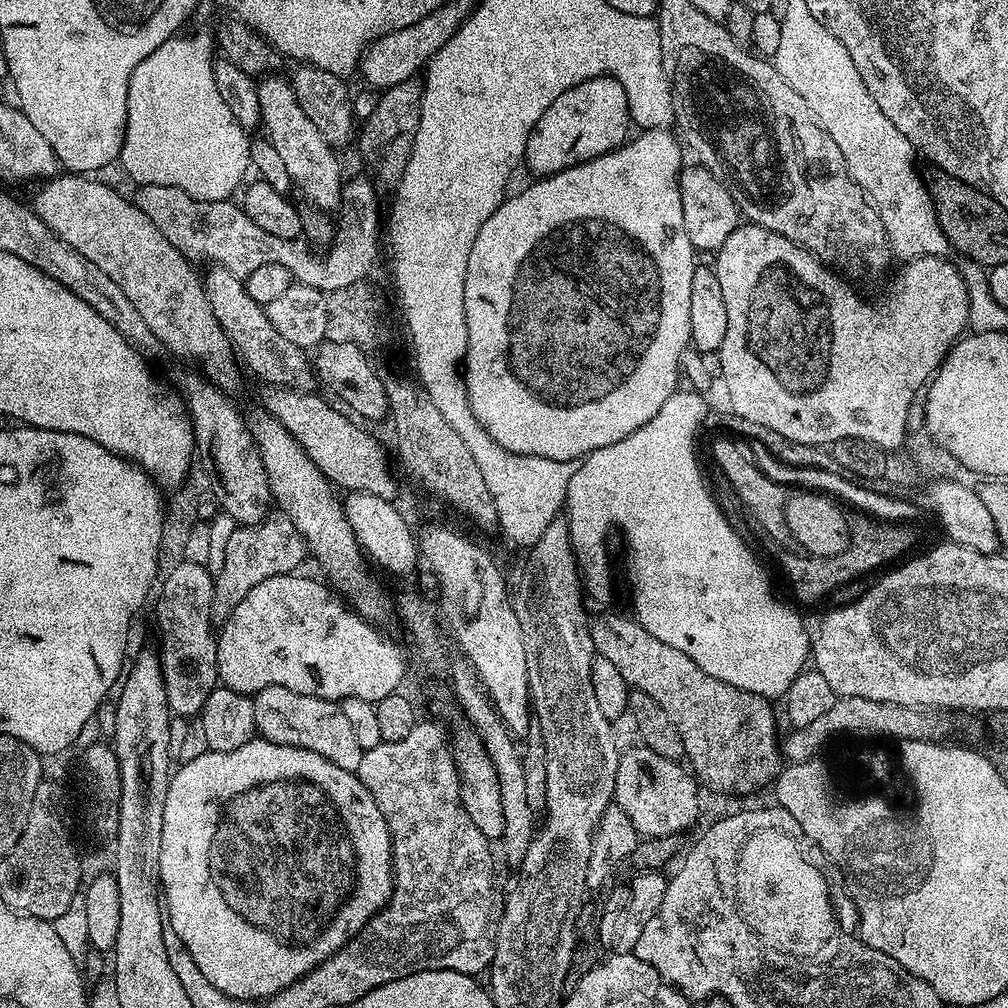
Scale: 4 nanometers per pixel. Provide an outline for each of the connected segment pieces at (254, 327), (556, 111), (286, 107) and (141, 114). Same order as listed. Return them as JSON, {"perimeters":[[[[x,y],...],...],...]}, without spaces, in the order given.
{"perimeters":[[[[212,266],[207,270],[209,272],[205,271],[202,276],[204,293],[243,367],[245,364],[258,379],[265,380],[265,385],[274,388],[295,388],[298,392],[313,391],[317,387],[318,377],[309,353],[294,346],[294,342],[282,338],[282,334],[274,330],[274,322],[270,322],[265,305],[250,298],[241,277],[230,274],[225,268]]],[[[599,76],[586,82],[578,82],[578,86],[570,86],[566,94],[558,94],[558,98],[550,102],[546,114],[542,114],[538,122],[532,125],[532,133],[526,142],[526,150],[522,157],[523,163],[526,168],[528,164],[533,177],[550,177],[556,172],[590,162],[602,154],[612,153],[614,149],[622,147],[629,139],[628,128],[630,129],[631,124],[632,115],[628,113],[628,99],[622,82],[618,82],[612,76]]],[[[268,74],[256,85],[262,124],[265,129],[268,127],[266,139],[278,150],[295,191],[300,191],[307,203],[325,210],[339,209],[346,176],[340,173],[337,149],[329,146],[326,138],[322,138],[322,133],[314,127],[314,122],[306,118],[302,106],[298,106],[298,98],[291,83],[282,77],[280,74]]],[[[192,36],[189,40],[180,40],[181,38],[173,38],[162,42],[162,46],[158,46],[158,50],[154,50],[154,54],[150,54],[150,58],[143,60],[134,70],[134,74],[130,78],[130,86],[128,87],[128,97],[126,98],[126,126],[124,127],[124,141],[122,142],[122,150],[120,151],[119,167],[124,167],[124,172],[133,180],[133,185],[153,184],[154,186],[172,186],[178,190],[182,190],[186,194],[190,194],[195,200],[227,200],[233,194],[232,191],[236,187],[241,187],[240,179],[250,172],[249,163],[249,133],[234,118],[234,114],[225,109],[222,102],[222,94],[218,94],[218,86],[214,86],[214,44],[211,39],[208,40],[204,36]]]]}

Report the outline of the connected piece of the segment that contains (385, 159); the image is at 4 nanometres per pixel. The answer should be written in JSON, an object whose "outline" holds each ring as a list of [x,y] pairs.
{"outline":[[[419,79],[398,82],[398,86],[385,88],[379,93],[374,112],[362,120],[358,128],[358,144],[366,163],[372,167],[371,175],[377,185],[392,188],[401,183],[404,171],[414,150],[414,138],[420,132],[420,107],[424,86]]]}

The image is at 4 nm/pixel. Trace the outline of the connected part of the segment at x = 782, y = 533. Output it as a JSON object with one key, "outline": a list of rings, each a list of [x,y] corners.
{"outline":[[[724,436],[721,440],[716,440],[712,444],[712,460],[720,467],[722,475],[728,479],[730,487],[736,491],[736,496],[748,507],[748,512],[760,523],[760,528],[772,540],[777,540],[780,544],[793,543],[790,534],[790,526],[786,526],[786,514],[784,513],[784,503],[789,498],[785,485],[771,481],[770,478],[762,474],[755,462],[754,453],[750,443],[745,440],[731,440]]]}

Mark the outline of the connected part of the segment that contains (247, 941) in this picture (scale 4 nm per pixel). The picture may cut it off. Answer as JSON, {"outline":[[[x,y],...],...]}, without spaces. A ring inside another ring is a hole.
{"outline":[[[253,738],[248,740],[242,746],[238,746],[238,750],[230,750],[229,752],[203,752],[198,758],[193,760],[185,760],[179,765],[181,768],[171,773],[168,781],[168,793],[166,794],[166,810],[162,814],[162,854],[160,855],[160,886],[162,889],[162,900],[166,905],[166,924],[174,935],[180,939],[183,951],[190,957],[194,958],[194,966],[198,966],[198,970],[202,970],[202,974],[206,978],[206,982],[213,984],[218,990],[222,990],[222,994],[226,994],[235,1000],[246,1000],[255,1002],[267,1001],[278,993],[286,990],[288,986],[294,982],[298,982],[310,970],[314,970],[317,964],[321,964],[325,958],[333,956],[339,948],[343,948],[349,939],[356,935],[357,932],[363,930],[366,924],[369,924],[373,916],[387,904],[388,899],[392,897],[392,839],[390,838],[390,830],[386,826],[386,818],[382,814],[382,810],[378,810],[378,802],[374,798],[374,794],[370,794],[370,790],[366,790],[366,786],[361,782],[360,777],[354,772],[342,770],[342,766],[334,766],[334,762],[330,762],[322,754],[314,754],[314,750],[306,750],[298,746],[290,746],[289,744],[275,744],[263,738]]]}

